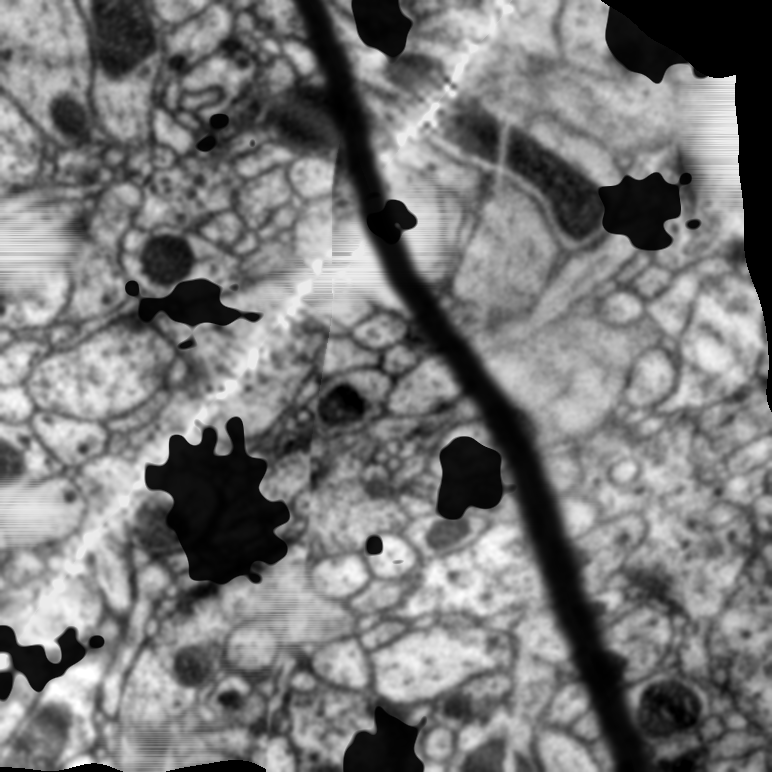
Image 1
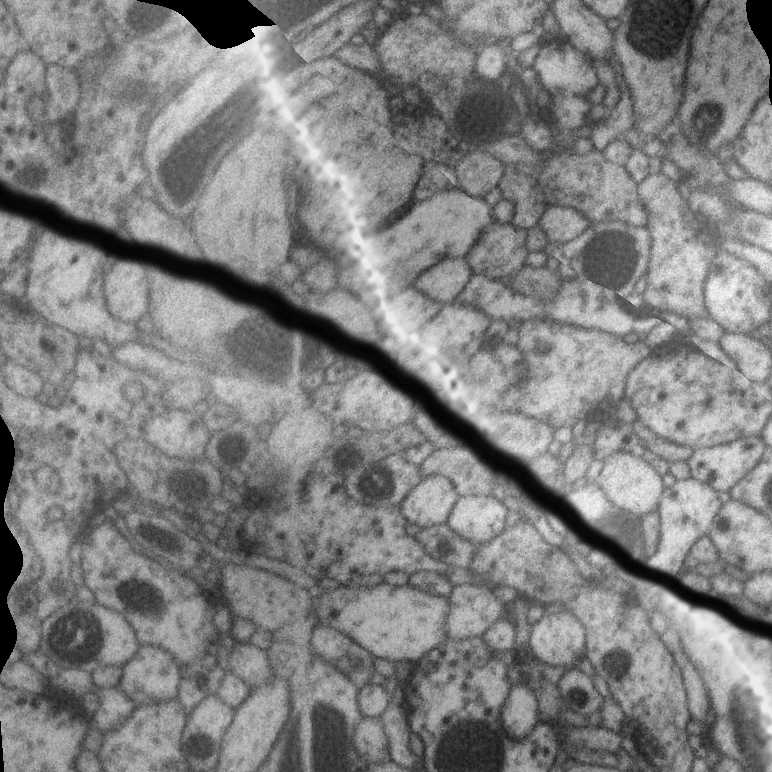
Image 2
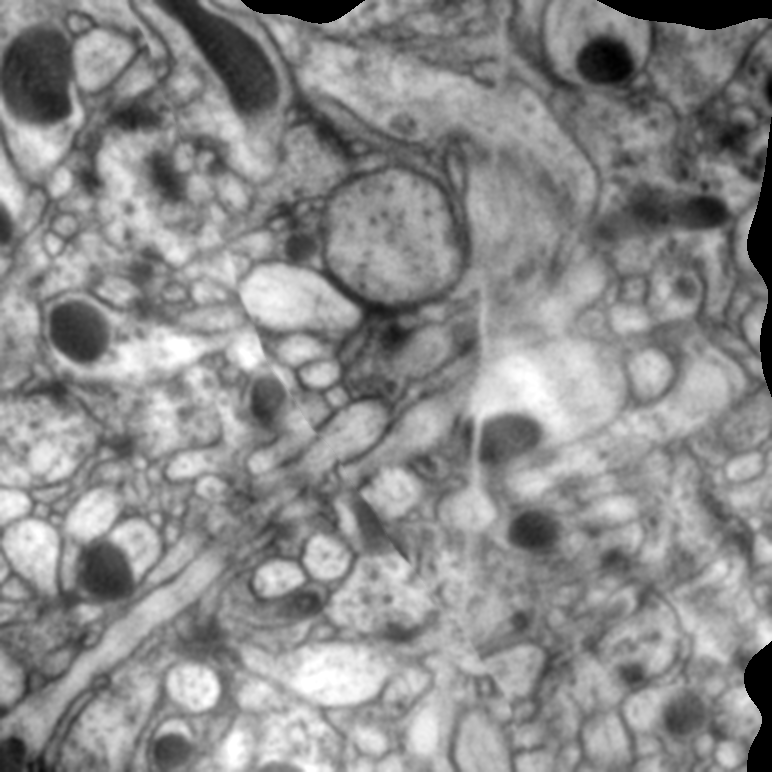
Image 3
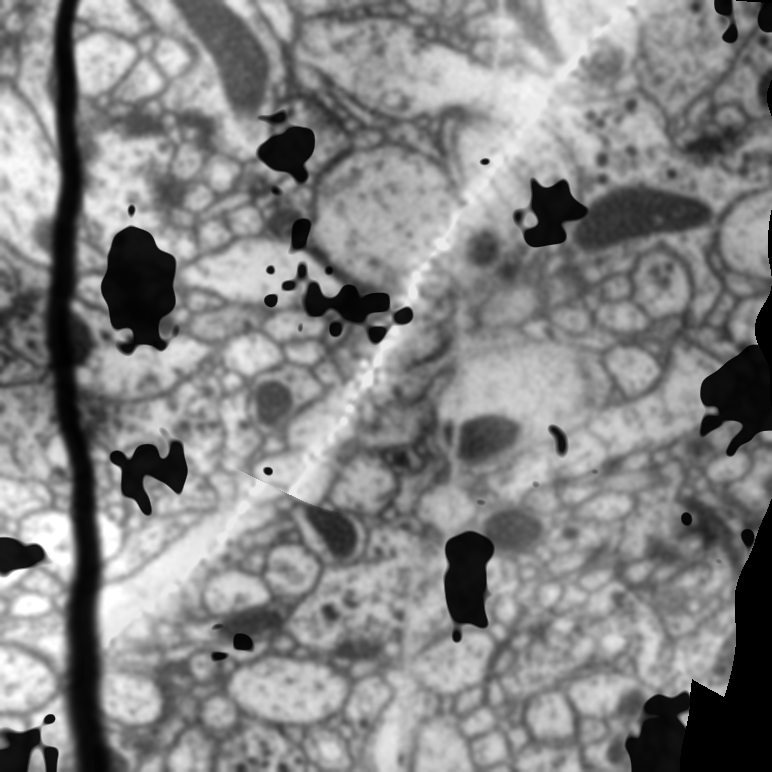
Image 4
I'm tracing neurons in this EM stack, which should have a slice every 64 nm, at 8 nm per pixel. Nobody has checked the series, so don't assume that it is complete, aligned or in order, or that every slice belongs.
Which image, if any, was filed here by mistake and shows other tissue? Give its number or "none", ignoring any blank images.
none

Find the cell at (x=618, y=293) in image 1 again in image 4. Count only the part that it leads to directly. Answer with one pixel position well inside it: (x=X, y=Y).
(x=622, y=317)

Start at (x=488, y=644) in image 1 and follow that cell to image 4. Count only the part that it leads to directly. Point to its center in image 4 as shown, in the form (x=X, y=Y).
(x=283, y=691)

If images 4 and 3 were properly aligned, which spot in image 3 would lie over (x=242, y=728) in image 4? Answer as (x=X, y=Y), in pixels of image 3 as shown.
(x=285, y=712)

